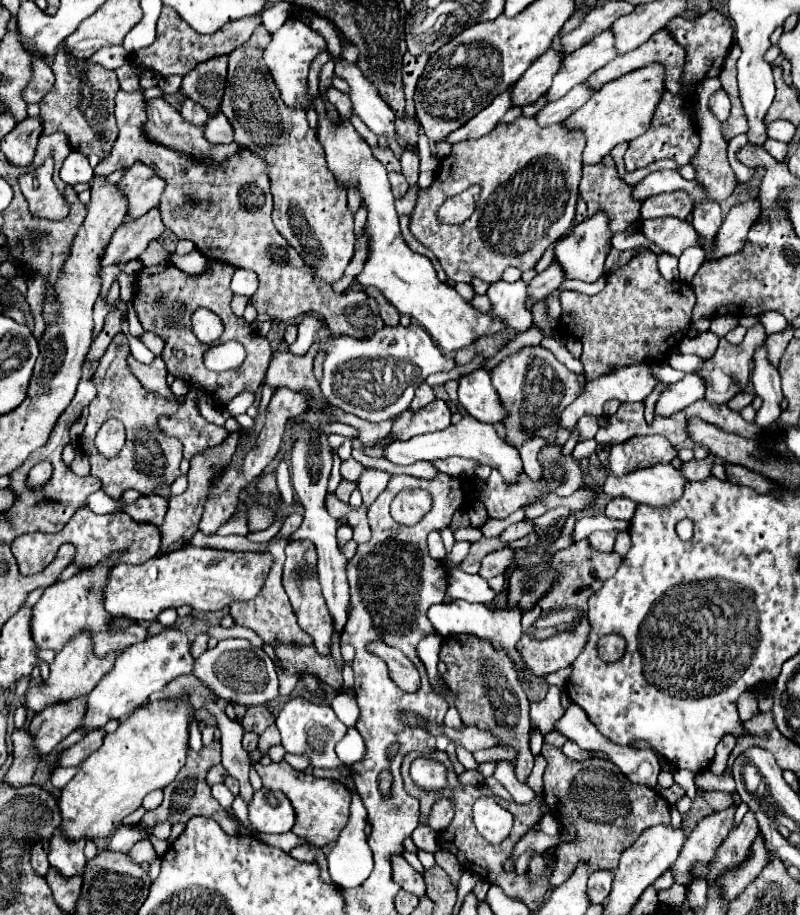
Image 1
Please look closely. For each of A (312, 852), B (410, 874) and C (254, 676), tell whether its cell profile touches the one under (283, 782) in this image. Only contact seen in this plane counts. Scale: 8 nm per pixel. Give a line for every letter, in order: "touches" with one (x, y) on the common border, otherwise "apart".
A: touches (314, 845)
B: apart
C: apart

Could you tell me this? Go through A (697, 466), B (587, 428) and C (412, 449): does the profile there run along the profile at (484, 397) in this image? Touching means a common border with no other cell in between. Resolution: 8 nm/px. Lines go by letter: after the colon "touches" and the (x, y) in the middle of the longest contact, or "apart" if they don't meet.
A: apart
B: apart
C: touches (482, 421)

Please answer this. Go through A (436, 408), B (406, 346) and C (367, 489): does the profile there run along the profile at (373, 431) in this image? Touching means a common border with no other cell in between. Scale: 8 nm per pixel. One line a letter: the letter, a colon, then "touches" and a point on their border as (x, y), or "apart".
A: touches (391, 428)
B: touches (356, 415)
C: apart

